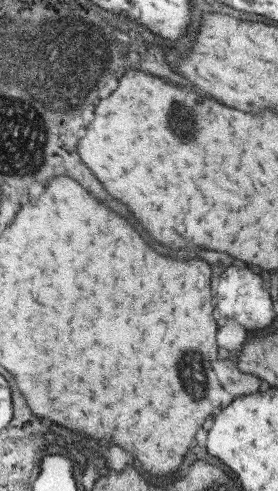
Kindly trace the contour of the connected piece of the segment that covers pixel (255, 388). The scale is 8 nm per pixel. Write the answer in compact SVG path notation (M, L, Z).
M232 360L215 361L213 367L217 369L219 375L223 375L223 377L219 377L219 381L225 387L225 391L229 391L233 397L241 397L261 391L262 379L250 373L243 373L236 362Z

